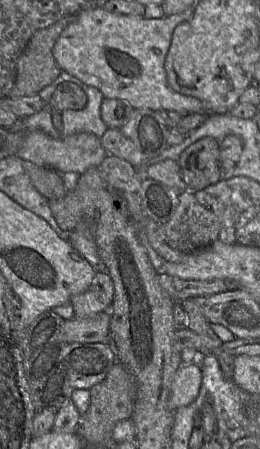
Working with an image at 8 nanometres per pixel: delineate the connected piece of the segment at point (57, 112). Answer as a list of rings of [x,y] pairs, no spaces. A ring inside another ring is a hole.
[[[62,82],[54,90],[50,100],[52,124],[61,132],[61,113],[64,110],[82,110],[87,105],[87,96],[83,90],[71,82]]]

